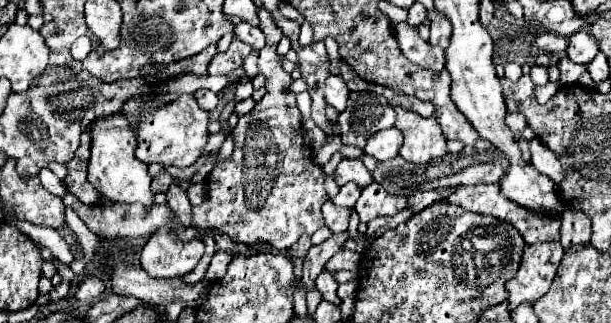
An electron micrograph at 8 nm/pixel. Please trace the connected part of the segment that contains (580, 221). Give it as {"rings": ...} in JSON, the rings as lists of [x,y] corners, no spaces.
{"rings":[[[565,209],[561,213],[561,233],[559,233],[559,243],[563,245],[565,251],[571,247],[581,247],[589,243],[591,237],[591,221],[583,217],[581,211],[575,209]]]}

